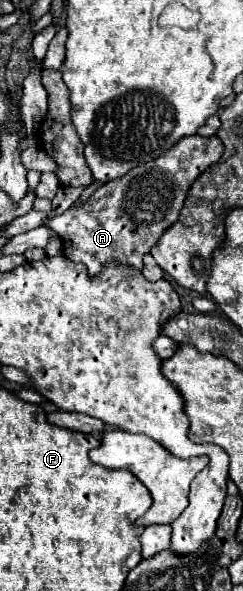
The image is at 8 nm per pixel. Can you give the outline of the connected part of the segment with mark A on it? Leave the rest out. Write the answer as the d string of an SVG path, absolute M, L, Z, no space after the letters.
M195 134L181 138L159 158L129 170L123 178L103 184L83 206L73 204L65 214L47 220L45 226L61 236L63 254L73 262L85 264L91 278L111 262L141 270L143 256L177 222L191 184L211 164L219 162L221 154L223 142L217 136L203 138Z

